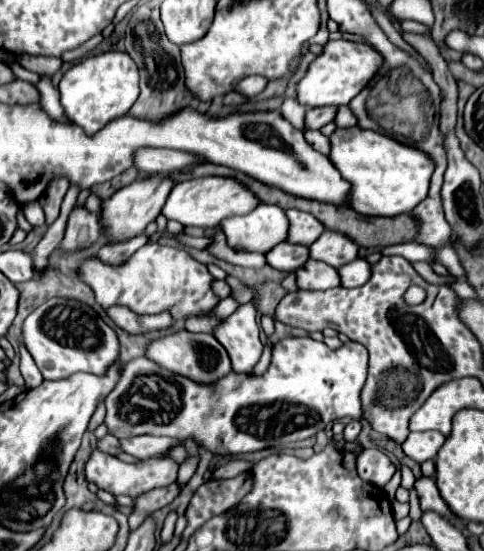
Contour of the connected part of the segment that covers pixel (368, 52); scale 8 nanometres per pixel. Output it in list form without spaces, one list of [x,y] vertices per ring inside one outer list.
[[[329,41],[319,57],[309,65],[303,79],[297,83],[297,101],[303,107],[325,107],[325,105],[347,105],[359,91],[373,79],[377,73],[377,67],[381,67],[381,55],[373,51],[365,43],[355,41]]]

